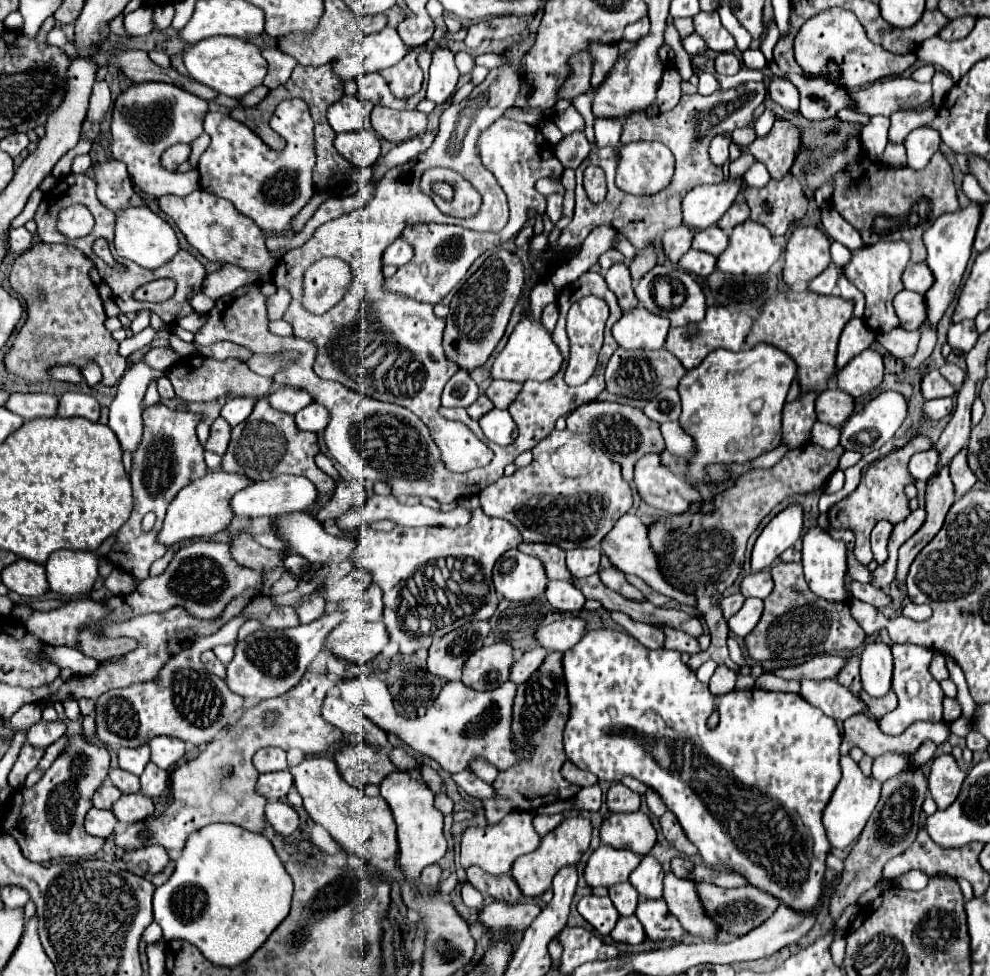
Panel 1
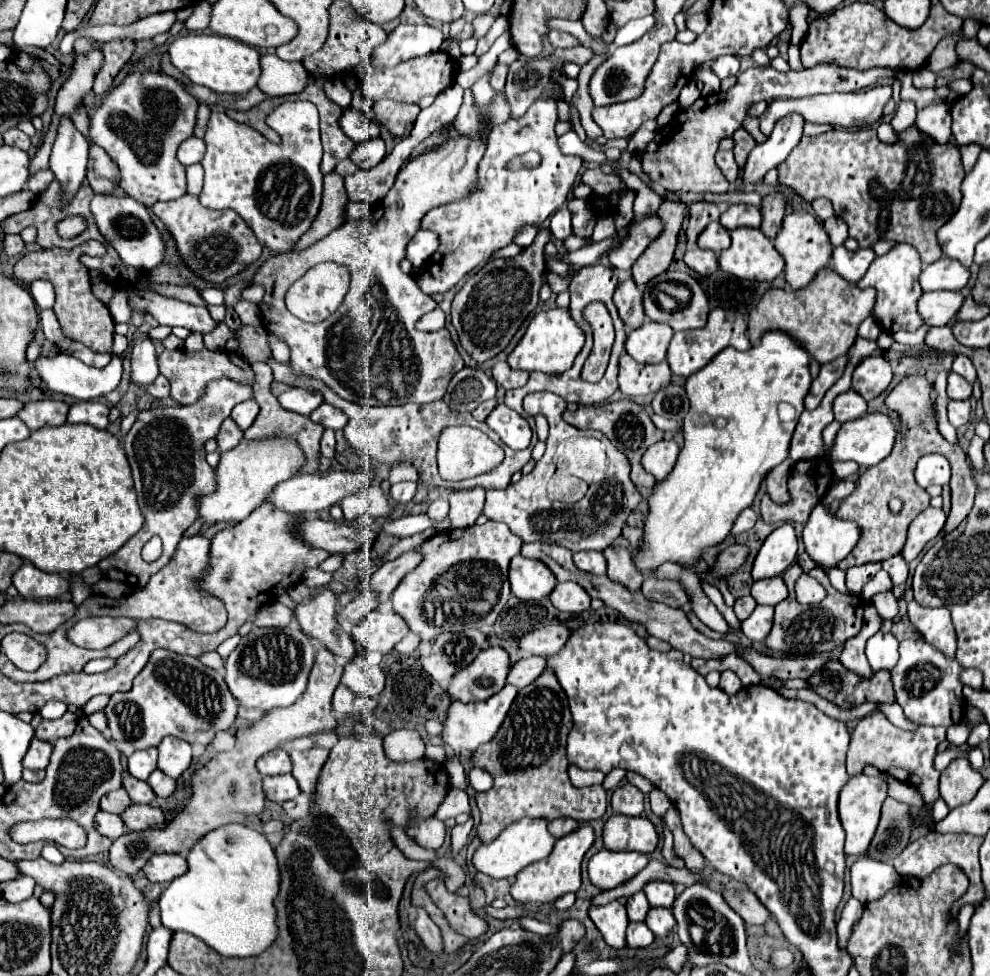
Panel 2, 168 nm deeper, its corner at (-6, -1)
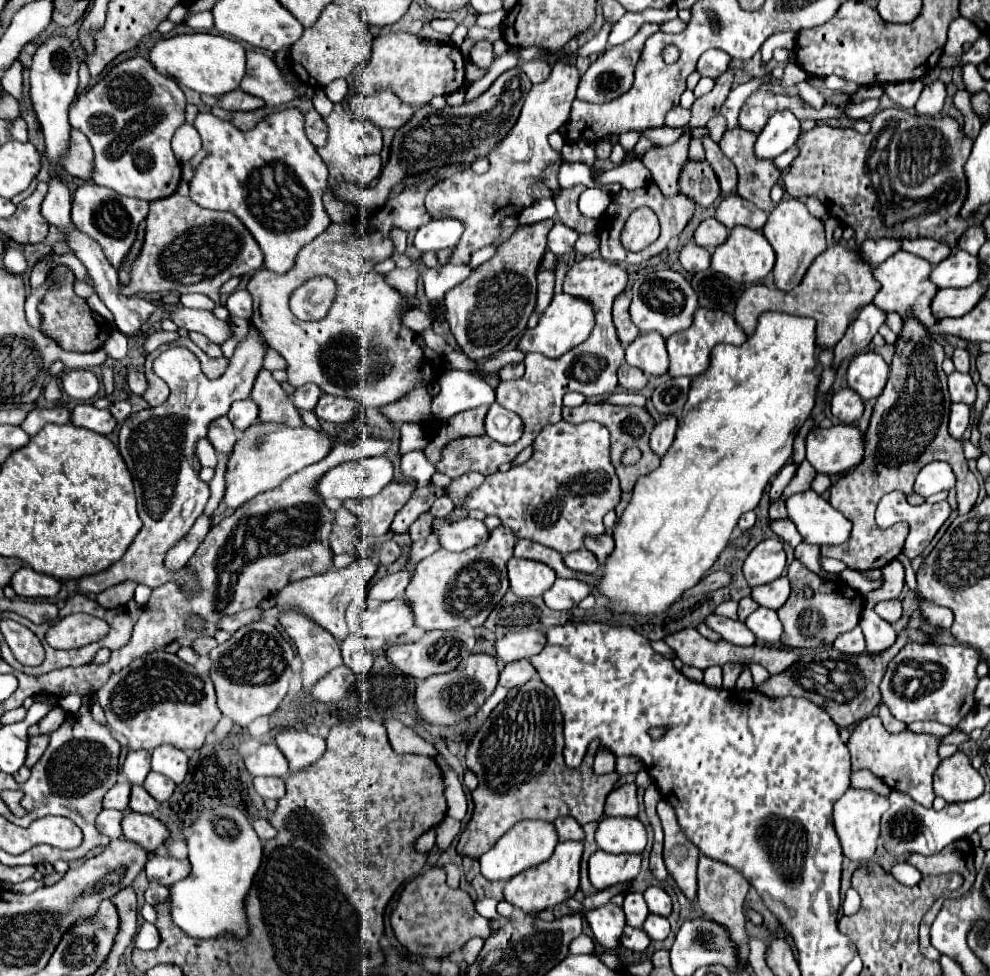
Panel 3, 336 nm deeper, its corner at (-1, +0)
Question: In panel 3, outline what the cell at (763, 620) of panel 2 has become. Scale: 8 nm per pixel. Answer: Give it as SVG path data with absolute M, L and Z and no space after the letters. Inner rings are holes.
M759 607L757 611L753 611L747 617L745 625L757 637L757 641L777 643L779 637L781 637L781 625L779 625L777 613L767 609L767 607Z

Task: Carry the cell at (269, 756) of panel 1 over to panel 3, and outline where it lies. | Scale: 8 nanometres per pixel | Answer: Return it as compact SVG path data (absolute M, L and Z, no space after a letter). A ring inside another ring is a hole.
M275 743L261 745L255 755L245 757L245 767L247 767L247 771L249 771L253 777L255 777L255 775L285 777L287 771L289 771L287 759L283 757L283 753L279 751L279 747L277 747Z

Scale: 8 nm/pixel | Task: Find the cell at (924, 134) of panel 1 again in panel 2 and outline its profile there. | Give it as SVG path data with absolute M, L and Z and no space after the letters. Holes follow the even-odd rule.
M938 100L918 112L916 126L932 136L936 142L948 142L952 138L950 132L952 116L950 116L950 106L944 100Z

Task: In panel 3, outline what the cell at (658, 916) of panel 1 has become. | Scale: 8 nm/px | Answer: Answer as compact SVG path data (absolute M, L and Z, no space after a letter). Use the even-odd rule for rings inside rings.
M649 913L647 921L645 921L645 925L643 925L643 931L645 931L651 939L663 941L663 939L669 935L669 921L667 921L667 917Z

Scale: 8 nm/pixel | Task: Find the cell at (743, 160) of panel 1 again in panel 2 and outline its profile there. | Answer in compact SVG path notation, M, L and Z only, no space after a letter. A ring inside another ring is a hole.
M738 128L734 132L732 140L734 140L734 158L736 158L736 164L738 164L738 168L744 168L744 162L746 162L748 154L750 154L750 146L756 146L756 140L746 130L742 130L742 128Z

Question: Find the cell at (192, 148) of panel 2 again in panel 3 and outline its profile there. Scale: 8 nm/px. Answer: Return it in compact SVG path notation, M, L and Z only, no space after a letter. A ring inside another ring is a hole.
M189 123L181 125L173 135L173 153L175 153L175 157L181 163L185 163L193 155L197 155L199 151L201 151L201 137L199 137L197 129Z

